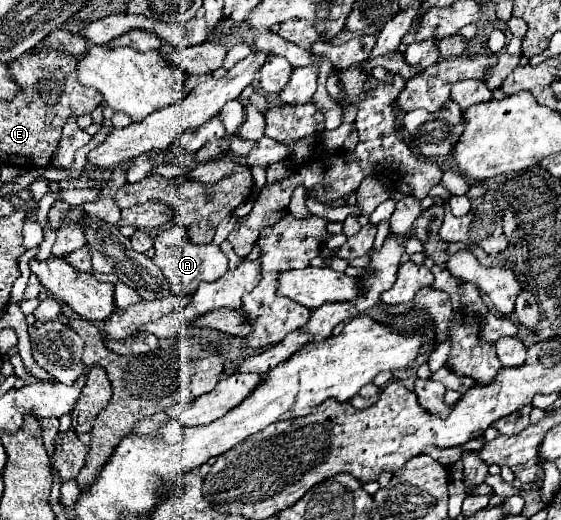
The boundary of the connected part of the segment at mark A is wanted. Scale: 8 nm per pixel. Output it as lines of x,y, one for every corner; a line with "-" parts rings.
174,225
170,229
160,231
154,237
154,249
156,249
154,263
162,269
166,279
172,283
172,293
178,293
178,295
192,295
202,281
208,281
208,283
216,281
228,271
228,259
220,251
220,247
214,243
194,245
188,239
182,225

